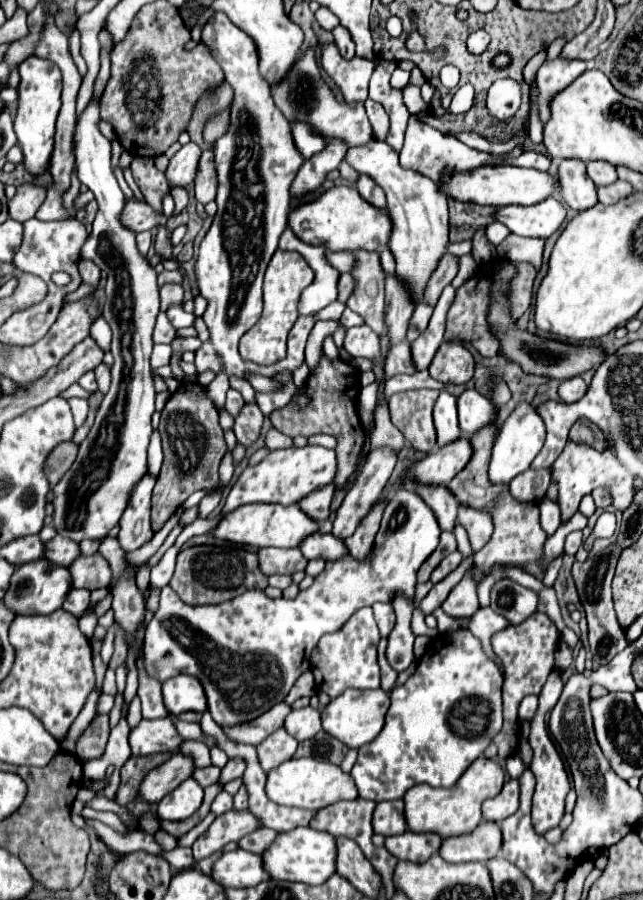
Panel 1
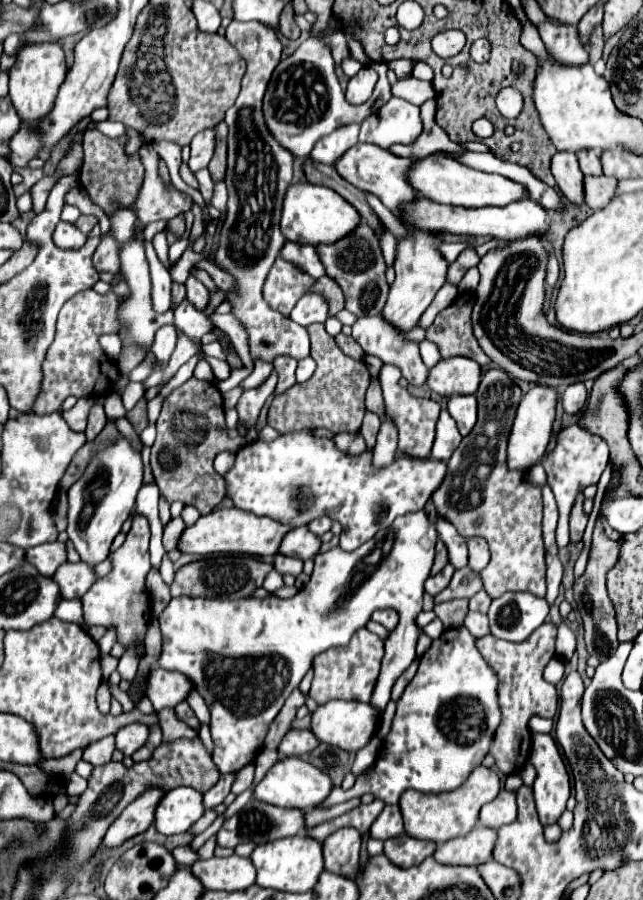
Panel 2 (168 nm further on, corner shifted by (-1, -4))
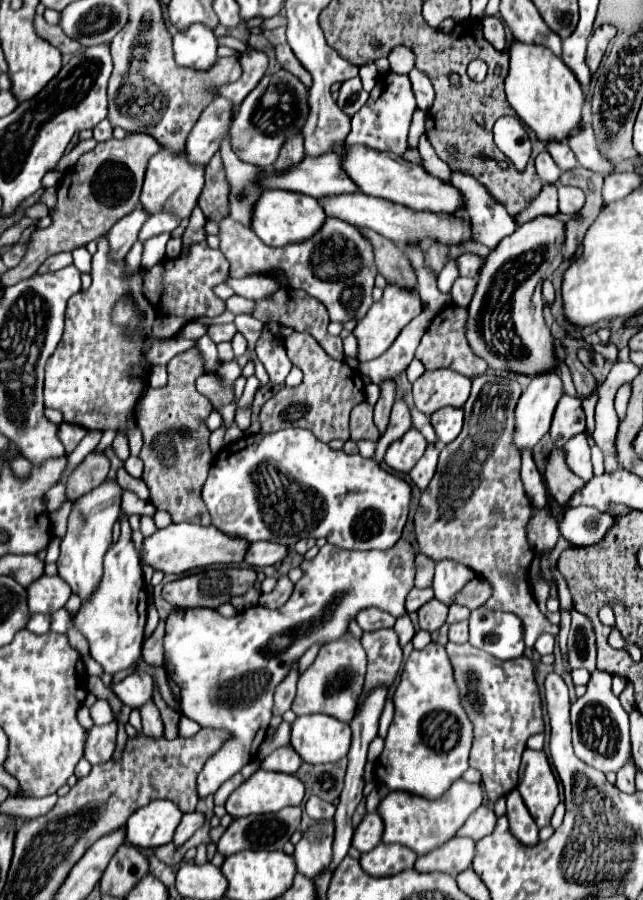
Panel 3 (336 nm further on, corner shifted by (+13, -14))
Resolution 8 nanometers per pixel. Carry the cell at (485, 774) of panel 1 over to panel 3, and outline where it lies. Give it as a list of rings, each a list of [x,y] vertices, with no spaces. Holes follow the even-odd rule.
[[[463,778],[457,780],[457,784],[453,784],[453,788],[445,792],[445,796],[441,796],[441,800],[425,800],[405,792],[389,792],[377,808],[385,824],[383,842],[403,844],[413,852],[417,852],[419,856],[429,854],[431,850],[451,840],[457,834],[457,830],[465,824],[465,820],[481,806],[481,802],[483,802],[483,788],[479,784],[465,782]]]

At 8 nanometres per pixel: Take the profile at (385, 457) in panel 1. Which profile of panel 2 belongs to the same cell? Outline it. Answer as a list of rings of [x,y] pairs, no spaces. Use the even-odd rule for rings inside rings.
[[[387,414],[377,436],[377,444],[373,448],[375,466],[391,464],[395,460],[395,452],[397,452],[397,428],[395,428],[393,418]]]

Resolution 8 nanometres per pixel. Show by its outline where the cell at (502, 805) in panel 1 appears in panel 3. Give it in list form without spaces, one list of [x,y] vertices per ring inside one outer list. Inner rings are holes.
[[[481,806],[481,808],[477,808],[477,812],[473,812],[473,816],[469,816],[469,820],[461,826],[457,836],[469,836],[477,842],[493,832],[495,822],[497,822],[495,812],[487,806]]]

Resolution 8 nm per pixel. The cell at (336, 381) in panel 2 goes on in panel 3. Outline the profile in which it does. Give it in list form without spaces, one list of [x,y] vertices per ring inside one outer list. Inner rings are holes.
[[[293,332],[291,336],[285,338],[285,348],[287,348],[287,356],[289,360],[299,366],[303,370],[303,382],[295,388],[281,388],[273,398],[269,398],[259,414],[259,422],[261,422],[261,434],[269,434],[269,432],[277,432],[283,428],[305,428],[311,430],[321,442],[329,442],[329,440],[349,440],[349,412],[355,404],[365,400],[363,394],[363,378],[357,370],[353,370],[347,362],[337,362],[331,356],[327,356],[323,352],[323,348],[317,344],[317,340],[313,340],[313,336],[309,336],[307,332]]]

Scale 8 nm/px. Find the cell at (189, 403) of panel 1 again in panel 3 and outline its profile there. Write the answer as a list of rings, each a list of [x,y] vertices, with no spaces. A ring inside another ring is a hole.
[[[195,348],[177,354],[167,364],[167,386],[145,388],[137,404],[137,426],[143,432],[143,448],[139,458],[145,464],[141,480],[147,484],[151,504],[159,510],[167,510],[173,522],[191,522],[209,526],[209,512],[201,500],[201,484],[207,480],[207,472],[213,462],[209,450],[209,434],[205,420],[213,406],[207,396],[195,390],[195,380],[203,374],[203,362]]]

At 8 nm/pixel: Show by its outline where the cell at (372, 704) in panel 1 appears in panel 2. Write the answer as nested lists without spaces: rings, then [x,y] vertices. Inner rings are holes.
[[[331,700],[327,704],[317,706],[317,710],[311,714],[311,732],[317,736],[319,742],[325,742],[329,746],[347,750],[347,752],[357,752],[369,740],[375,736],[379,726],[379,716],[369,704],[363,702],[347,702],[347,700]]]

